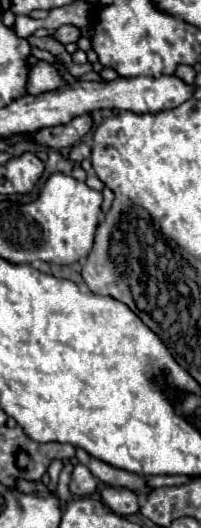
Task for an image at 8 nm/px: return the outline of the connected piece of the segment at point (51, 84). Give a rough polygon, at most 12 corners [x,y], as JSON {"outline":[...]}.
{"outline":[[47,62],[31,66],[29,94],[49,92],[65,84],[59,70]]}

